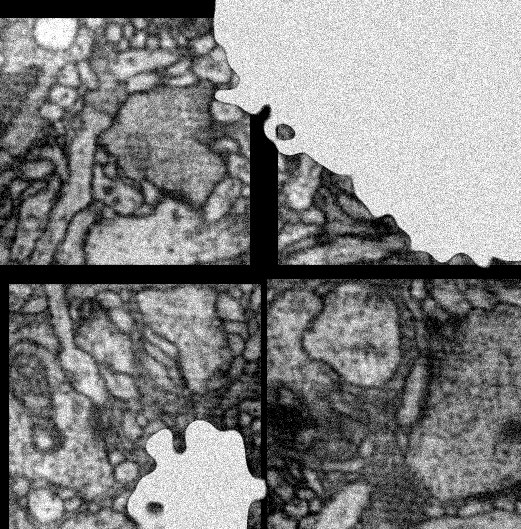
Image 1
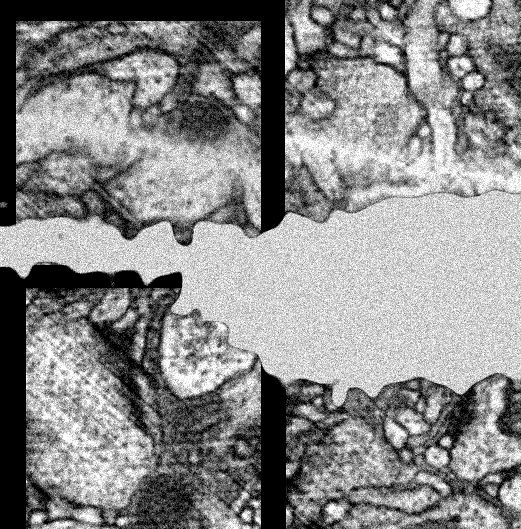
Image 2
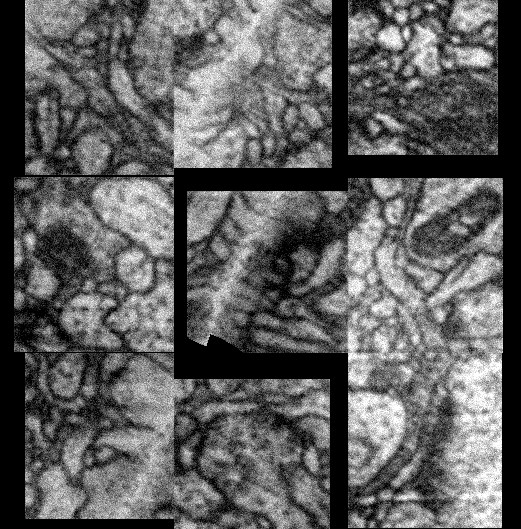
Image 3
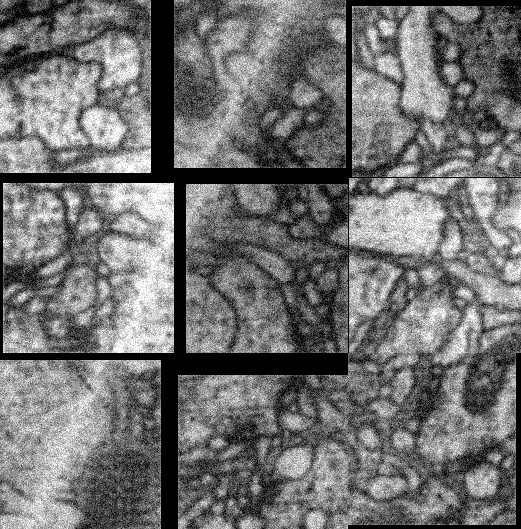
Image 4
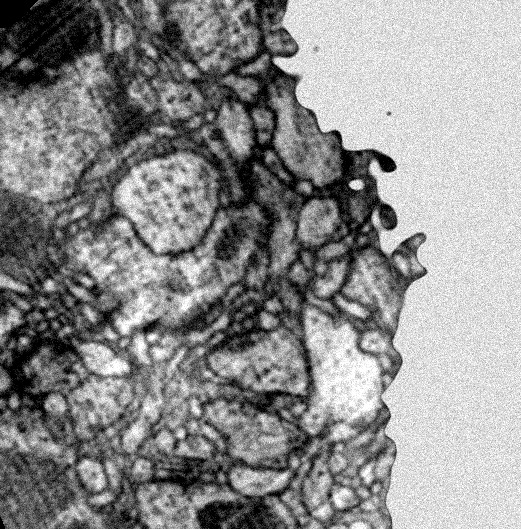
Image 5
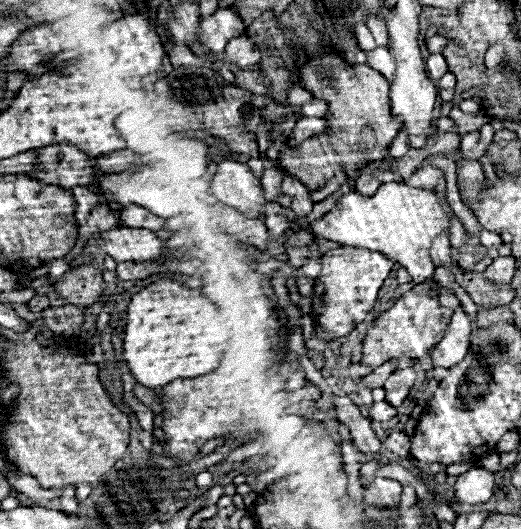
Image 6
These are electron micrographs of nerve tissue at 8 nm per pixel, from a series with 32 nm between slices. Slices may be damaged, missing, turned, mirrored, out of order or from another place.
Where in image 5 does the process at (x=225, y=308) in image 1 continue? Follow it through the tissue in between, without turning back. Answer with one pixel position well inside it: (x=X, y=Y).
(x=267, y=322)

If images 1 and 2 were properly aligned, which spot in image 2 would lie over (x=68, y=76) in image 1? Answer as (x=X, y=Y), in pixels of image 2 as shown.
(x=456, y=47)

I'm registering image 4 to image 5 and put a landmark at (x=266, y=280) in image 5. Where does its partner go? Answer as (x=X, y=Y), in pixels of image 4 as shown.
(x=293, y=265)

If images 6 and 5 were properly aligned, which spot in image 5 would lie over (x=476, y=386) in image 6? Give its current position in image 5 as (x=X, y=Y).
(x=225, y=520)

